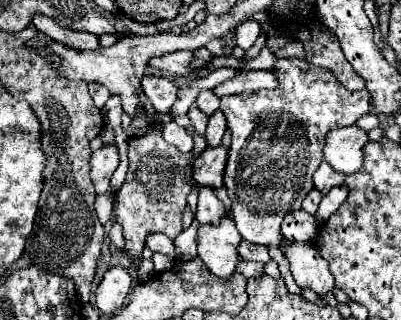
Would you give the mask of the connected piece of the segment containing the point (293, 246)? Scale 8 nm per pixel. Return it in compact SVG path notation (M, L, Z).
M288 241L282 251L288 257L292 275L302 289L312 289L320 297L334 291L336 279L332 277L326 259L322 259L322 255L312 243Z

